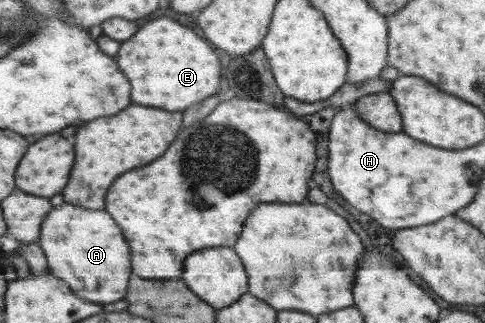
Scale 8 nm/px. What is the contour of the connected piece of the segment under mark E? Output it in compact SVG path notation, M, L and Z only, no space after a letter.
M170 17L148 21L122 45L120 69L134 83L136 103L164 107L166 111L184 111L186 107L212 97L220 77L220 63L208 41Z

